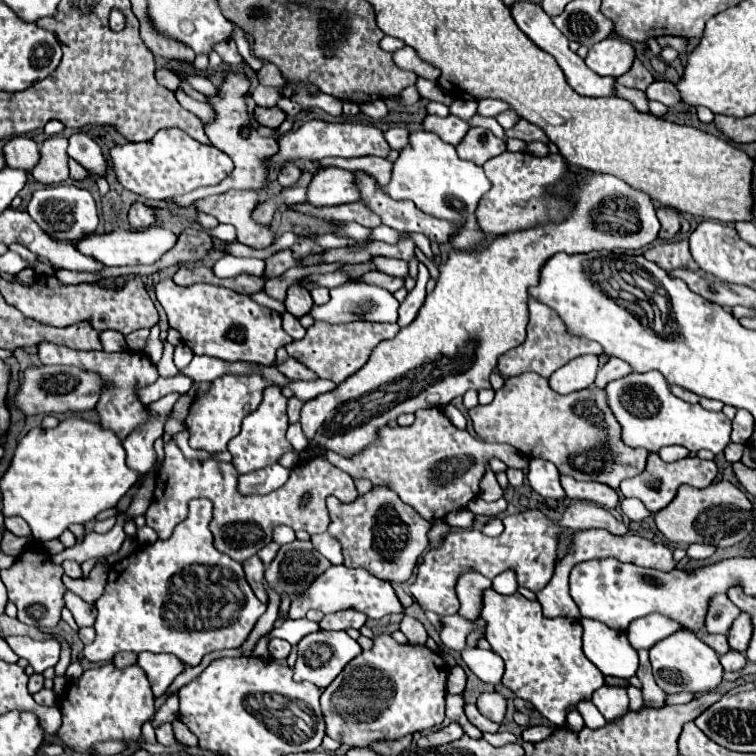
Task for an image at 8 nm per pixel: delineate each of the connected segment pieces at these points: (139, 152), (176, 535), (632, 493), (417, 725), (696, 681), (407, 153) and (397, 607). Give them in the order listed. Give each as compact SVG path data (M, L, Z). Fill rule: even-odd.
M177 128L159 130L153 140L115 144L109 152L119 184L147 200L183 196L195 188L215 186L233 172L233 160L213 144L201 144Z
M205 498L189 502L189 516L173 530L171 538L157 540L149 546L141 546L129 558L123 558L109 568L105 592L95 602L97 618L93 628L97 632L97 638L83 650L83 656L89 662L111 662L117 652L139 654L147 650L169 652L179 656L185 664L197 666L201 658L209 652L239 648L243 644L255 622L265 612L265 604L259 602L249 582L245 580L243 564L235 562L233 558L215 548L213 534L209 530L213 518L211 510L213 504Z
M649 454L647 458L647 468L633 476L633 478L627 478L621 482L619 490L623 492L625 498L639 498L645 508L649 512L659 512L661 508L665 508L677 494L677 488L681 484L691 484L695 488L707 488L717 476L717 466L715 462L711 460L701 460L701 458L681 458L677 462L663 462L657 454Z
M387 634L377 636L373 642L373 648L353 658L353 662L349 662L349 666L345 666L345 670L321 694L321 712L325 718L327 736L349 748L369 748L373 742L399 740L407 734L441 726L445 720L443 706L449 666L443 658L427 646L399 644Z
M681 628L673 636L657 642L657 646L649 650L649 658L655 682L667 694L681 694L681 692L707 694L717 690L717 686L723 680L723 668L719 664L719 656L715 654L715 650L709 648L703 640L699 640L695 632L687 628Z
M417 130L411 132L411 142L399 152L399 158L393 162L393 176L385 188L393 200L411 200L421 212L427 212L435 218L447 220L451 224L461 224L459 230L449 238L449 244L455 250L473 250L485 242L485 232L479 228L475 210L479 200L491 190L481 166L473 162L459 160L455 146L445 144L433 132Z
M331 566L325 574L321 574L321 578L317 578L317 582L313 582L313 586L309 586L309 590L305 594L299 594L297 598L293 598L291 618L303 618L305 612L311 608L321 610L323 614L351 608L351 610L363 612L369 618L383 618L383 616L403 610L391 582L375 578L371 572L367 572L363 568L353 570L347 566Z

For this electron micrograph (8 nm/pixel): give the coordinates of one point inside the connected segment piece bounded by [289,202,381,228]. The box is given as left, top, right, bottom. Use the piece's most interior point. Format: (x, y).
(357, 212)

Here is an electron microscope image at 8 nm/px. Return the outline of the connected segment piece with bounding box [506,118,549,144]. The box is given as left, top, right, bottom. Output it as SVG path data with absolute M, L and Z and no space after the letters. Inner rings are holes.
M521 118L512 129L506 131L506 136L508 138L525 140L525 142L533 142L533 140L539 140L539 142L543 142L543 144L549 142L547 136L545 136L537 126L529 124L529 122L523 120L523 118Z

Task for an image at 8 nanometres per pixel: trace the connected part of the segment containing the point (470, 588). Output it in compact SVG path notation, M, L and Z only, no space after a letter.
M467 570L465 574L461 574L457 580L457 586L455 586L457 598L461 602L459 614L469 620L475 620L477 610L481 610L481 590L485 590L489 586L491 586L491 580L483 574L479 574L477 570Z

